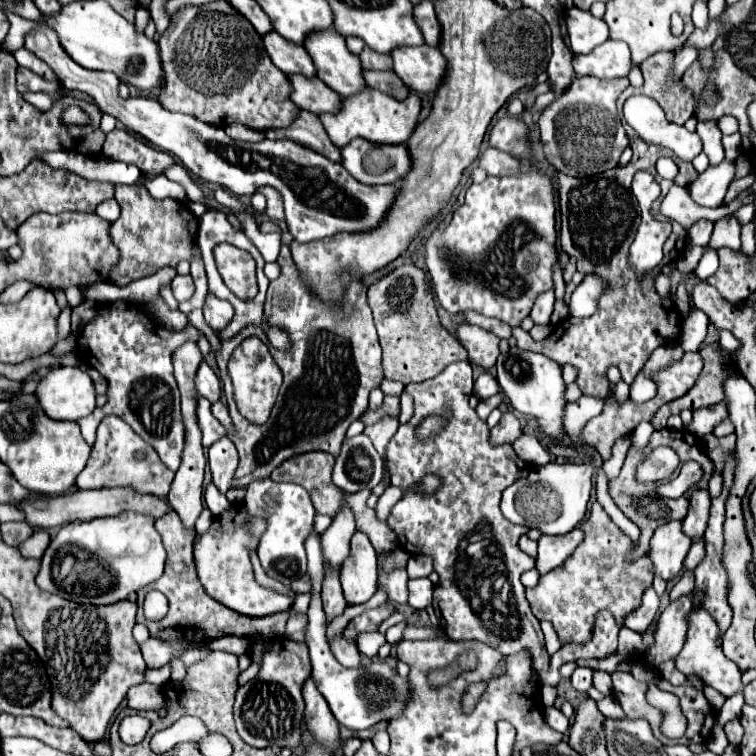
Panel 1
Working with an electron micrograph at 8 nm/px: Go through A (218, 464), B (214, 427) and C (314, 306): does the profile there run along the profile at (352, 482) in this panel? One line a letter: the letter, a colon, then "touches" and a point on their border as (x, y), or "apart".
A: apart
B: apart
C: touches (341, 446)

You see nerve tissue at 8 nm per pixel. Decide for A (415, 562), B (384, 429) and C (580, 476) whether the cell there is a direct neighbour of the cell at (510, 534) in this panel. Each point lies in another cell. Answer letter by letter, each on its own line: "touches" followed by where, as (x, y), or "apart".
A: touches (426, 555)
B: touches (389, 441)
C: touches (501, 498)

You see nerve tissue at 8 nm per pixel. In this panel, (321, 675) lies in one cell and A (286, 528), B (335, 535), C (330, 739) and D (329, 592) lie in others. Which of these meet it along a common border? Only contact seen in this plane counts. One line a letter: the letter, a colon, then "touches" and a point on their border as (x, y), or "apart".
A: touches (306, 552)
B: touches (321, 552)
C: touches (326, 702)
D: touches (321, 598)

